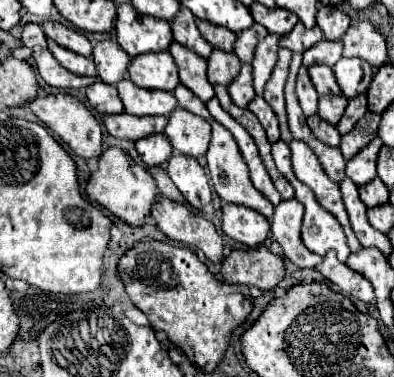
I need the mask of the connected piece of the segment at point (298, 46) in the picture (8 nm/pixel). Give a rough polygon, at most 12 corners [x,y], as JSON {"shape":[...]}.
{"shape":[[296,24],[278,44],[302,54],[322,40],[318,26]]}

